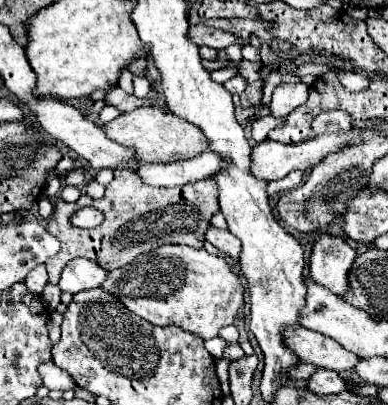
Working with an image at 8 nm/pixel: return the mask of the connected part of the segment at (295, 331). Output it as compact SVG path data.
M285 327L281 339L285 339L287 347L297 355L299 363L309 363L337 373L349 371L359 363L359 357L351 351L345 351L337 341L305 327Z

